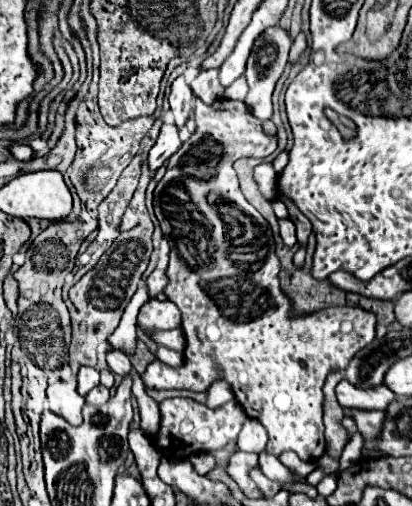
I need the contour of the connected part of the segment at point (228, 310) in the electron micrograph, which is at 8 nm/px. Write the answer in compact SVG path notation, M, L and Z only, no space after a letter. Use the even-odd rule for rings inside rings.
M196 100L196 132L168 160L166 174L158 182L154 192L154 214L160 222L162 234L170 242L170 264L166 270L168 284L164 288L164 294L182 312L182 330L186 334L186 360L180 368L156 366L156 362L152 362L142 374L142 380L148 388L158 390L178 388L206 392L210 384L218 380L218 372L214 372L214 368L222 368L222 380L232 386L236 402L244 408L248 418L258 420L266 428L270 438L266 450L270 454L280 456L286 450L294 450L300 460L318 460L326 452L322 420L324 380L332 370L344 370L354 354L374 340L376 316L352 306L328 306L306 316L292 314L292 302L280 288L280 260L274 252L272 234L266 232L268 222L242 196L236 172L232 168L234 160L242 156L254 156L256 152L262 152L262 158L270 156L278 148L278 136L268 136L262 128L262 120L254 118L244 102L218 102L220 104L216 106L206 106L202 104L202 100ZM220 206L234 206L236 212L246 216L248 224L256 224L258 230L250 228L252 234L230 236L230 224Z

